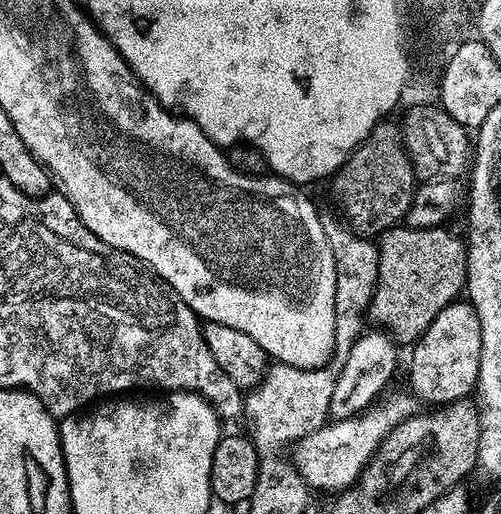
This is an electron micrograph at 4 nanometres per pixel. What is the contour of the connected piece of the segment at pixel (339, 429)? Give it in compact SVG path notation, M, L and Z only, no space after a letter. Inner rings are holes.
M409 393L398 394L395 398L379 401L353 418L340 418L321 426L316 432L299 441L292 450L294 466L311 490L334 490L341 492L350 489L369 465L371 458L382 447L382 442L406 418L415 413L415 399Z

